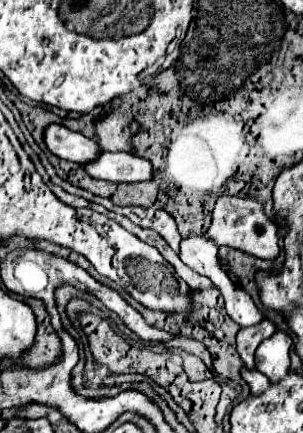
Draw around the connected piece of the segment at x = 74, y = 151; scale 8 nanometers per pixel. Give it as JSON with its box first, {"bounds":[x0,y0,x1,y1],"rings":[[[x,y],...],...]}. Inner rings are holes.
{"bounds":[44,124,102,166],"rings":[[[50,124],[44,130],[44,140],[54,156],[80,166],[94,162],[102,154],[102,148],[94,140],[86,138],[80,132],[72,132],[60,124]]]}

